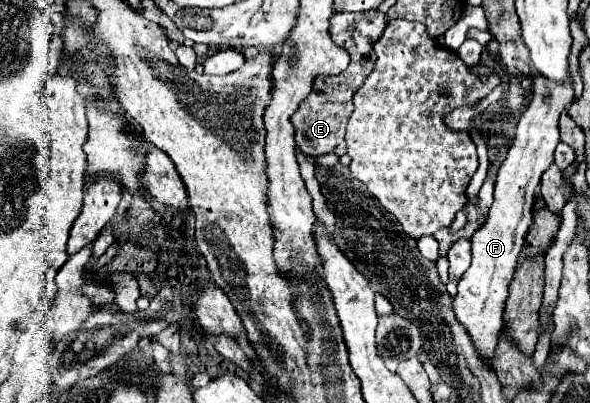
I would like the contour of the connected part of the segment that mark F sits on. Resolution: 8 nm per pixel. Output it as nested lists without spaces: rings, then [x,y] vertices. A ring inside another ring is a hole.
[[[540,74],[534,76],[532,102],[522,114],[514,144],[496,176],[494,204],[488,212],[486,222],[474,232],[472,238],[472,264],[458,282],[458,294],[454,298],[454,312],[458,322],[466,328],[472,344],[484,362],[490,362],[498,344],[498,334],[502,330],[502,306],[508,298],[508,286],[514,278],[518,256],[524,248],[524,236],[532,226],[532,206],[536,202],[536,188],[540,176],[554,162],[554,150],[560,142],[558,116],[574,100],[572,82],[566,86],[554,86],[546,82]]]

